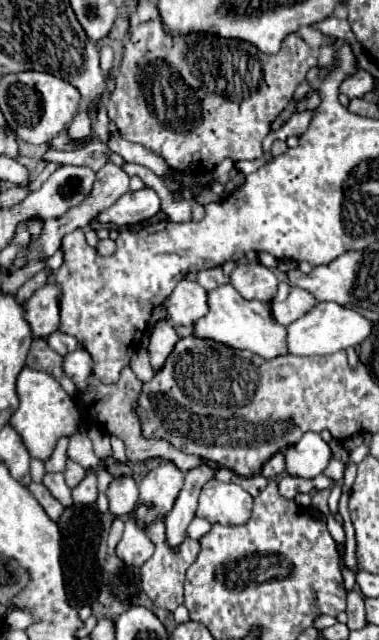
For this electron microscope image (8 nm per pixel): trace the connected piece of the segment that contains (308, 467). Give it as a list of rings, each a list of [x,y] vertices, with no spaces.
[[[306,432],[298,444],[284,450],[286,472],[290,476],[314,478],[324,472],[332,458],[328,444],[316,432]]]

